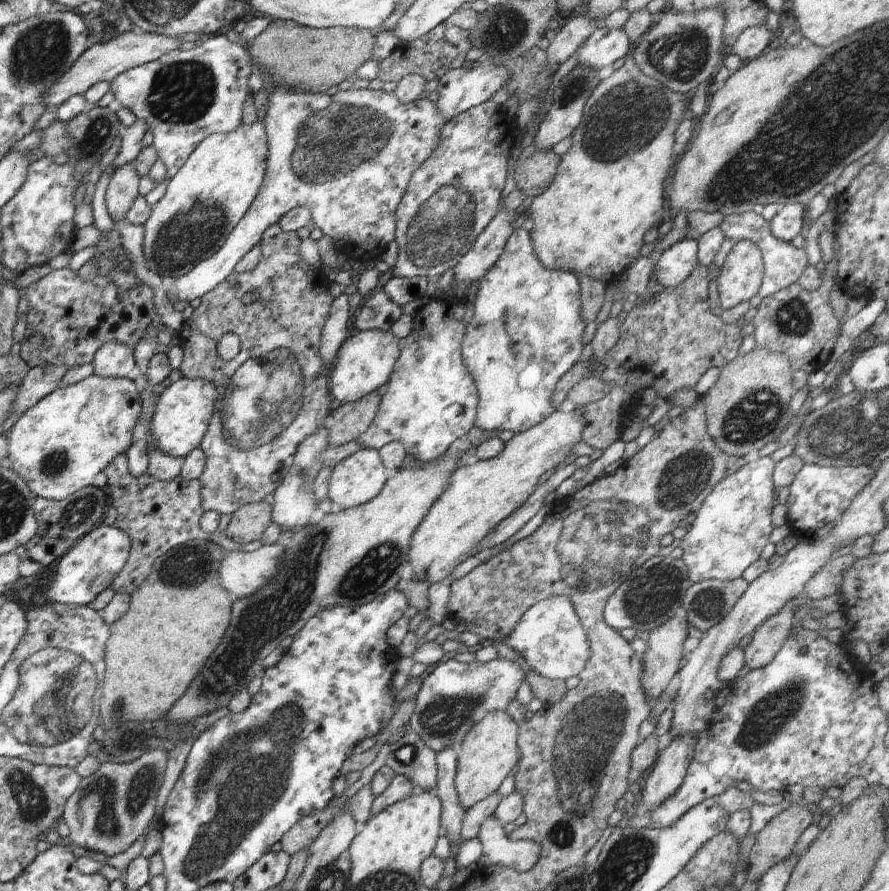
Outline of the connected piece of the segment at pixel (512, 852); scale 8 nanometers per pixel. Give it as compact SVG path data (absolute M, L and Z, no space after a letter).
M494 815L484 821L477 836L483 846L483 855L478 864L486 867L503 865L518 874L528 872L536 864L541 846L538 843L511 841L504 832L504 825Z

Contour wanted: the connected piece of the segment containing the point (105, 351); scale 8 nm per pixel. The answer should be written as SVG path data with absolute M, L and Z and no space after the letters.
M105 342L91 360L94 375L101 377L129 377L135 367L133 350L123 342Z

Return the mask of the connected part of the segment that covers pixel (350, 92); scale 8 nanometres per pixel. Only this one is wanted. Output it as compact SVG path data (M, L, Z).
M276 85L274 92L269 96L266 115L262 120L265 124L268 139L268 152L266 176L264 177L260 192L256 195L254 202L250 205L248 212L242 217L242 220L234 227L230 236L225 240L225 243L212 255L201 260L188 274L176 278L173 287L170 290L170 296L176 301L186 301L190 303L195 298L202 298L207 292L216 288L221 282L224 282L228 276L233 273L234 267L238 261L253 247L259 244L264 231L274 223L278 223L280 218L294 207L308 208L311 212L311 219L314 224L323 232L323 236L329 236L338 246L346 246L346 248L387 248L386 244L390 244L395 240L396 224L396 209L402 200L403 194L409 185L412 173L421 165L432 153L437 149L440 133L444 125L449 121L444 115L441 115L440 109L436 102L430 99L418 97L415 101L402 104L396 95L392 92L377 91L371 89L348 89L347 91L339 91L335 95L326 93L311 93L308 91L297 91L290 87Z

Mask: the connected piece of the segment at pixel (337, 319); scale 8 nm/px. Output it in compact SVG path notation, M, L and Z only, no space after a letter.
M343 293L332 301L332 304L329 306L329 315L322 327L318 354L320 354L321 359L329 366L329 372L335 363L339 348L349 337L348 322L350 322L348 295Z

